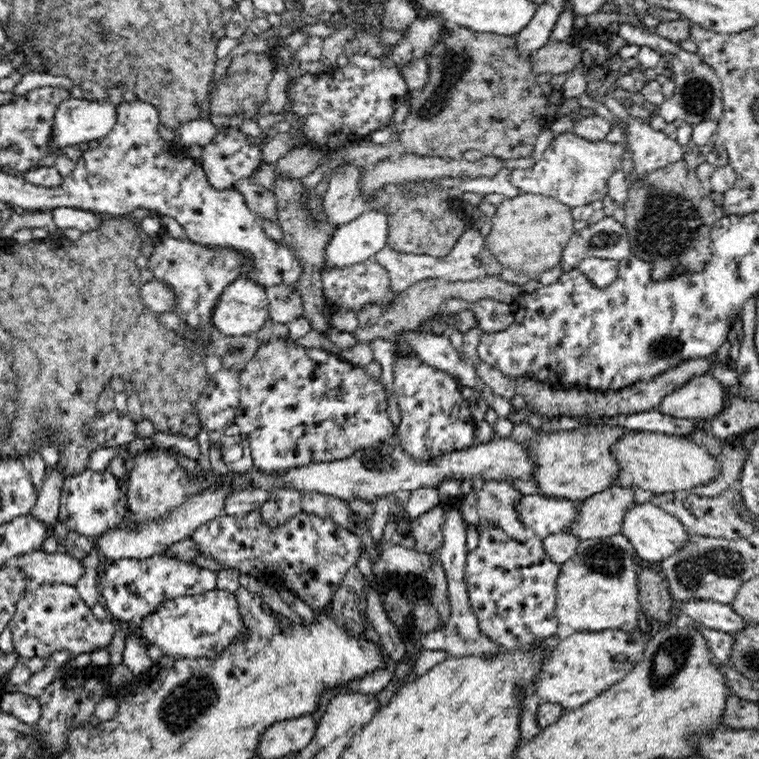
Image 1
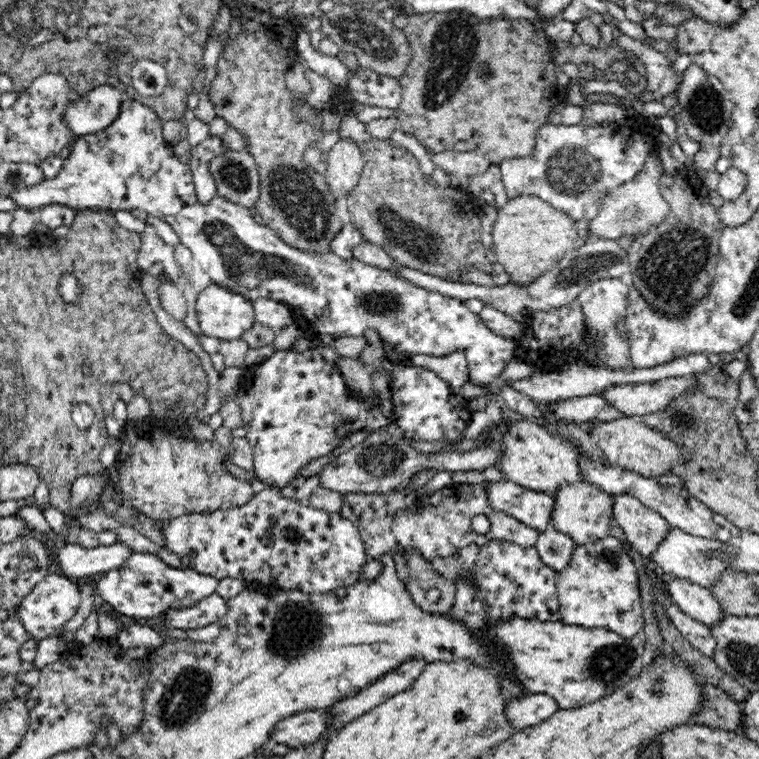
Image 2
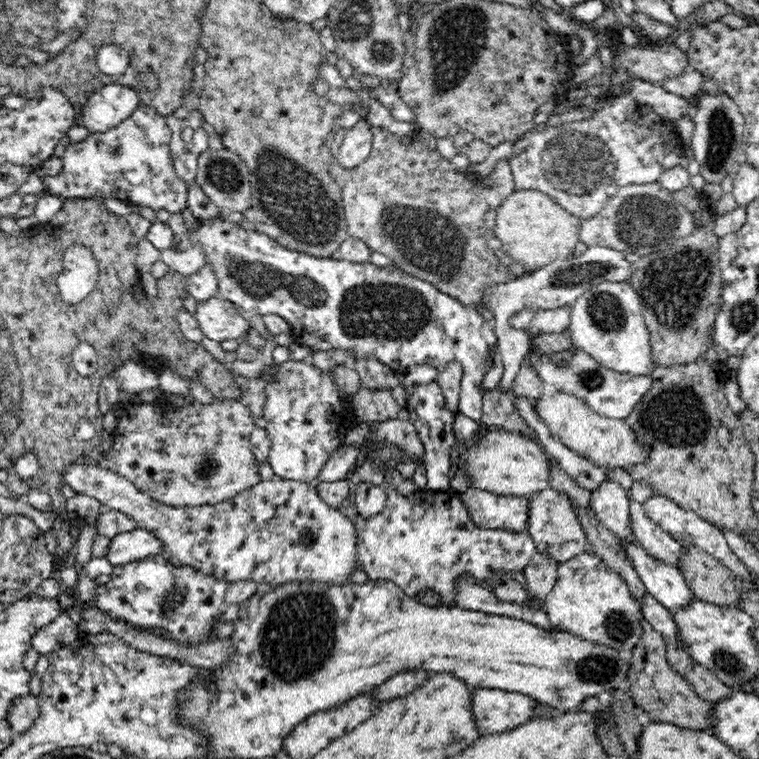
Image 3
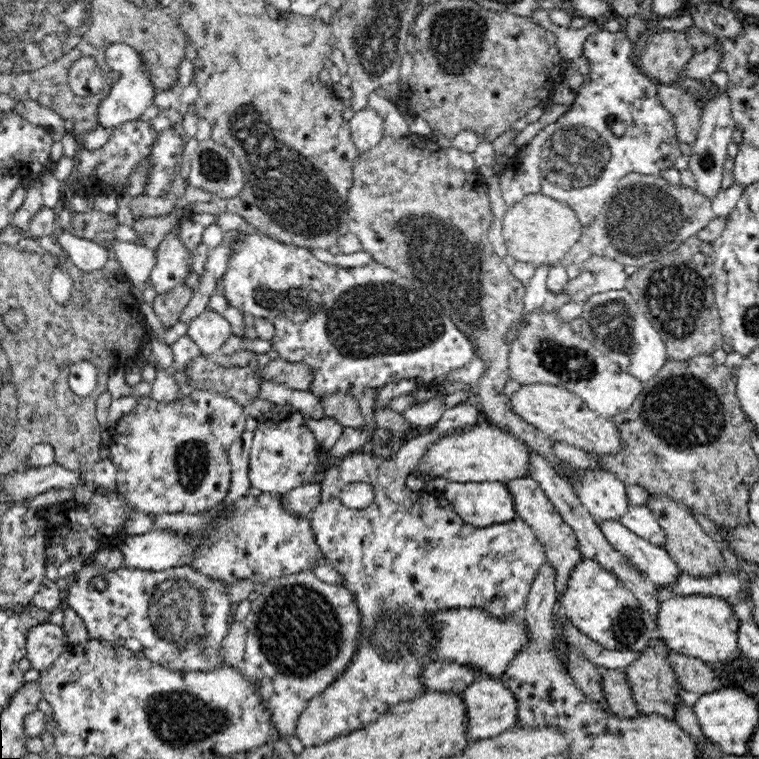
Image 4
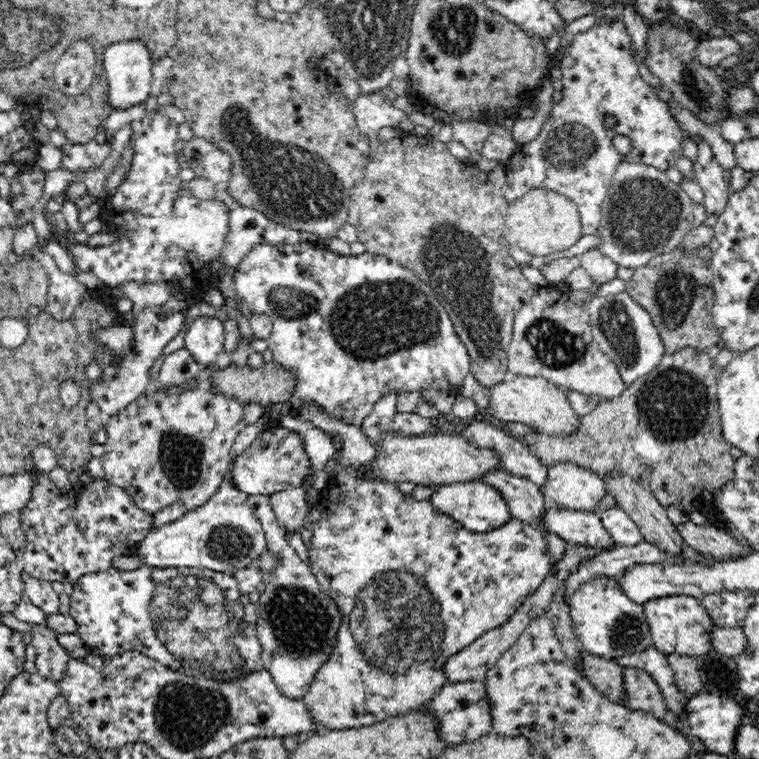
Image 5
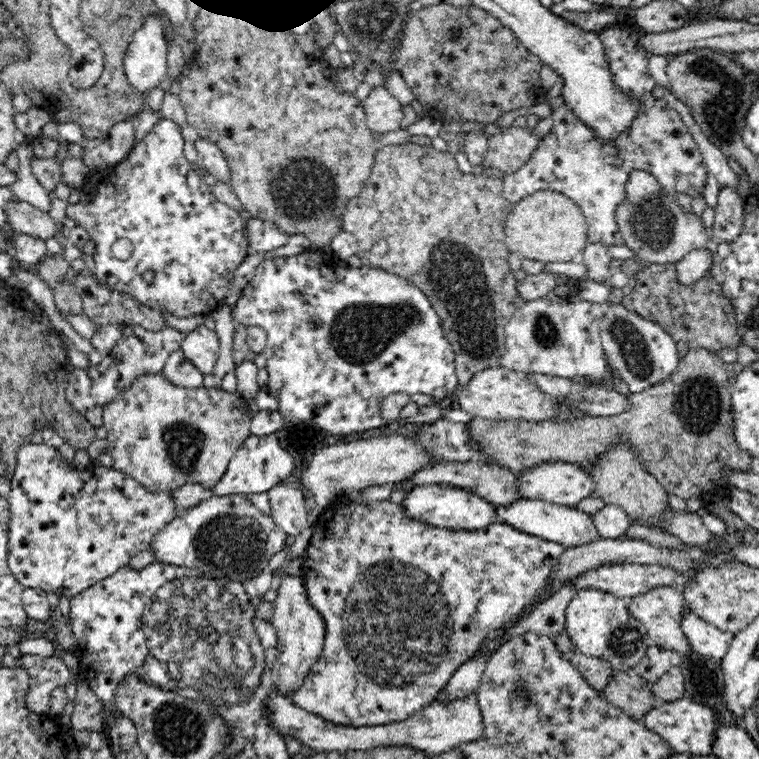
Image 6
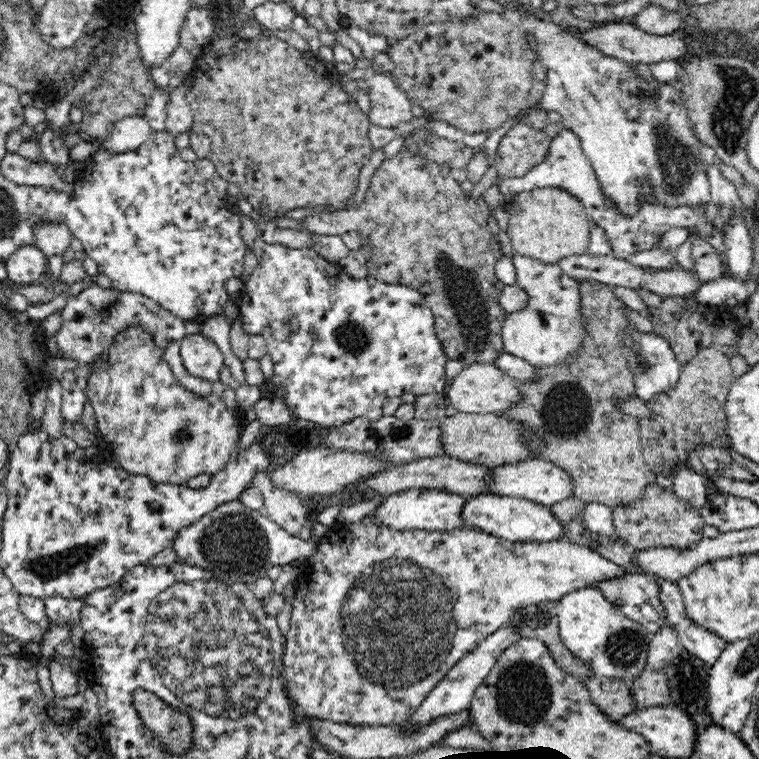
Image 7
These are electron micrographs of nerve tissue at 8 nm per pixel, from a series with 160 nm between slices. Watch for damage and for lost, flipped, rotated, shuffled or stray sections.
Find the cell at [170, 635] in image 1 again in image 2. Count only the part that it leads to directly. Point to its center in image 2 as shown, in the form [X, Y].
[211, 609]

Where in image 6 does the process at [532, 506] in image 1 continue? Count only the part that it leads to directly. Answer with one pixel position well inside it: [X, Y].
[442, 507]

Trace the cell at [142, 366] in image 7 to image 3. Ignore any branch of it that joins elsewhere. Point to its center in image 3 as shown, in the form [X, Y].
[194, 454]

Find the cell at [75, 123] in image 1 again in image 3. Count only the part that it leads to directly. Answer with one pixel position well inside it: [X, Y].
[113, 104]

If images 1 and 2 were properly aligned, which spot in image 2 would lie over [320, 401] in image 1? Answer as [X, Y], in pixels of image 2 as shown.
[321, 402]

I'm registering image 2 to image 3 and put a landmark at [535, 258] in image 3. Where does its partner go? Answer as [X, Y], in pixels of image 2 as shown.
[536, 266]

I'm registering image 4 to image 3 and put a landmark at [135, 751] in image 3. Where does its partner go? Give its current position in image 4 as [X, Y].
[133, 755]

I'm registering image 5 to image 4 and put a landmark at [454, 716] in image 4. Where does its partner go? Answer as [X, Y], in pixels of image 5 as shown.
[452, 714]

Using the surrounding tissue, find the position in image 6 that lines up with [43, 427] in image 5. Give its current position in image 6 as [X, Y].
[49, 418]

